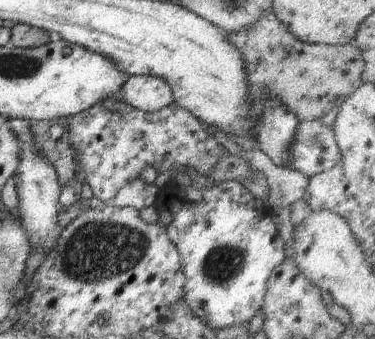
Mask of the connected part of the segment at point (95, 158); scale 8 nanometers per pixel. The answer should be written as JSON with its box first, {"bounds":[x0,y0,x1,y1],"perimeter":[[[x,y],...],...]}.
{"bounds":[64,98,225,203],"perimeter":[[[120,98],[115,111],[108,110],[102,103],[98,103],[71,117],[64,124],[70,129],[71,148],[74,153],[77,153],[77,176],[83,183],[86,182],[90,186],[93,196],[104,203],[116,199],[121,188],[126,183],[140,178],[141,172],[147,166],[155,168],[157,172],[178,169],[180,172],[176,175],[176,182],[181,182],[186,181],[185,176],[189,168],[194,168],[196,172],[209,176],[219,158],[225,153],[225,148],[214,135],[211,135],[205,123],[185,108],[178,106],[176,102],[154,112],[144,112]]]}

